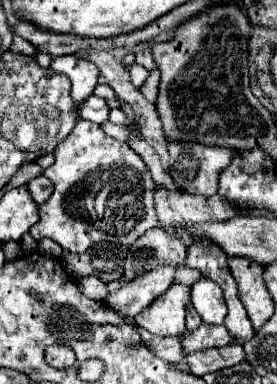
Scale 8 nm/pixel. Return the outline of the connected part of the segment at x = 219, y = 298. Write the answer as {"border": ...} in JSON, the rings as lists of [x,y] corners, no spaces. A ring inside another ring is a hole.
{"border":[[[202,278],[192,286],[192,304],[204,324],[222,324],[226,316],[226,304],[222,290],[216,282]]]}

